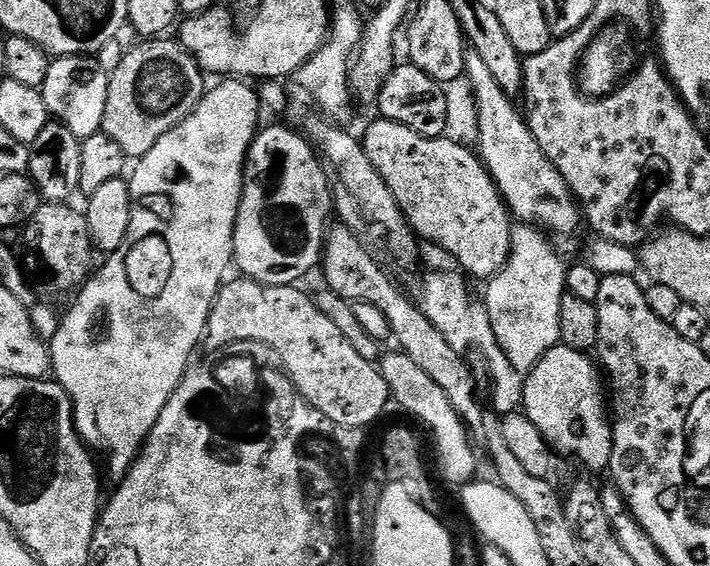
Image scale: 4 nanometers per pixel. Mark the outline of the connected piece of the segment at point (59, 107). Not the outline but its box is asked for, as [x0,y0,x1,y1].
[42,56,110,141]

